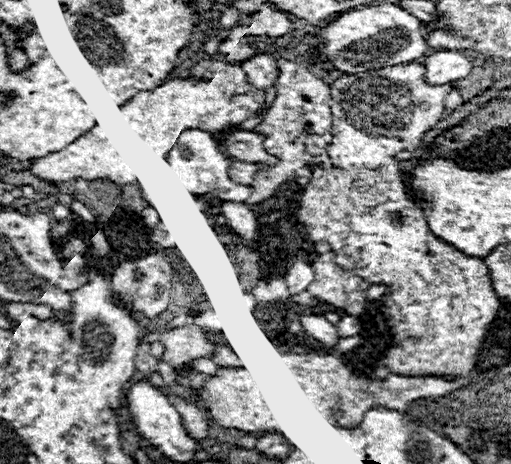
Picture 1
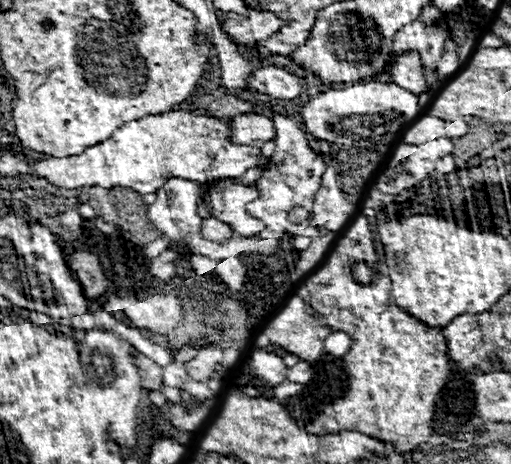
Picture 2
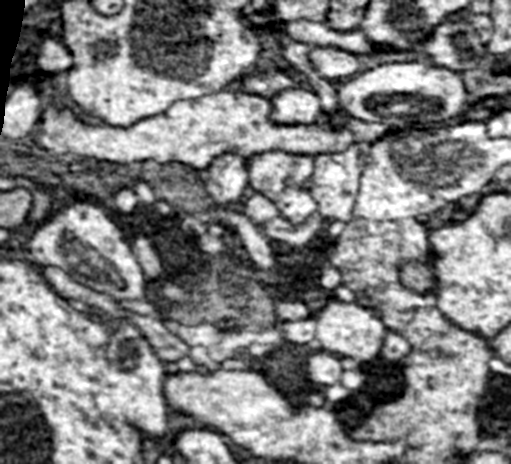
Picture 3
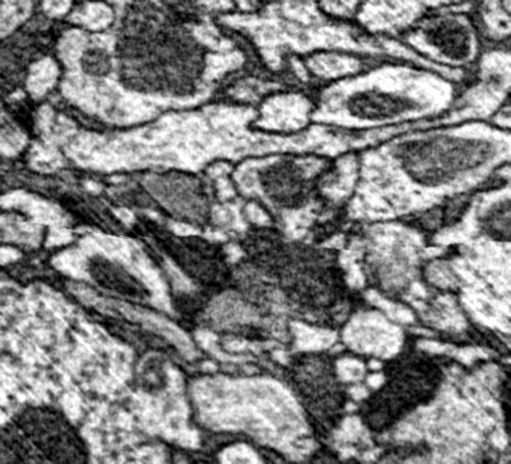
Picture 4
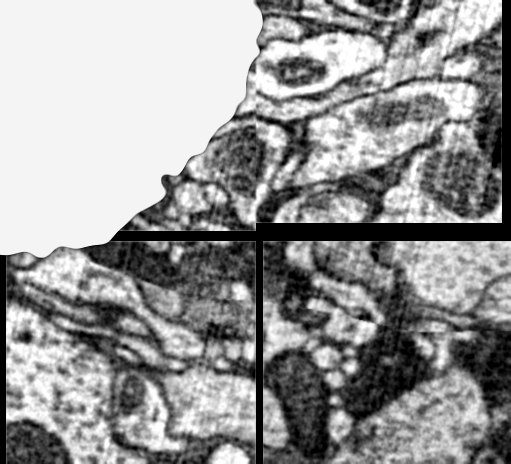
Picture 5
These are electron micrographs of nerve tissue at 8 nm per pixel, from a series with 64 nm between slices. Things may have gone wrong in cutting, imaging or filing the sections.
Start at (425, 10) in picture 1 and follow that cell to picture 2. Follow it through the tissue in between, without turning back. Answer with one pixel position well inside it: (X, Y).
(406, 70)

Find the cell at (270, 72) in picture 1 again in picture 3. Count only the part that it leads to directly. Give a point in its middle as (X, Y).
(296, 107)

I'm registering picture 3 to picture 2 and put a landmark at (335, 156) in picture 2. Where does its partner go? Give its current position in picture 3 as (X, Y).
(383, 134)

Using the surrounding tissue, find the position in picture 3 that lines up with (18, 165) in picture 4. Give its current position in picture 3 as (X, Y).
(22, 148)

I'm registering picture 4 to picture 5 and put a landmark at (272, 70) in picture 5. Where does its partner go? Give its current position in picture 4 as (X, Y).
(334, 102)

